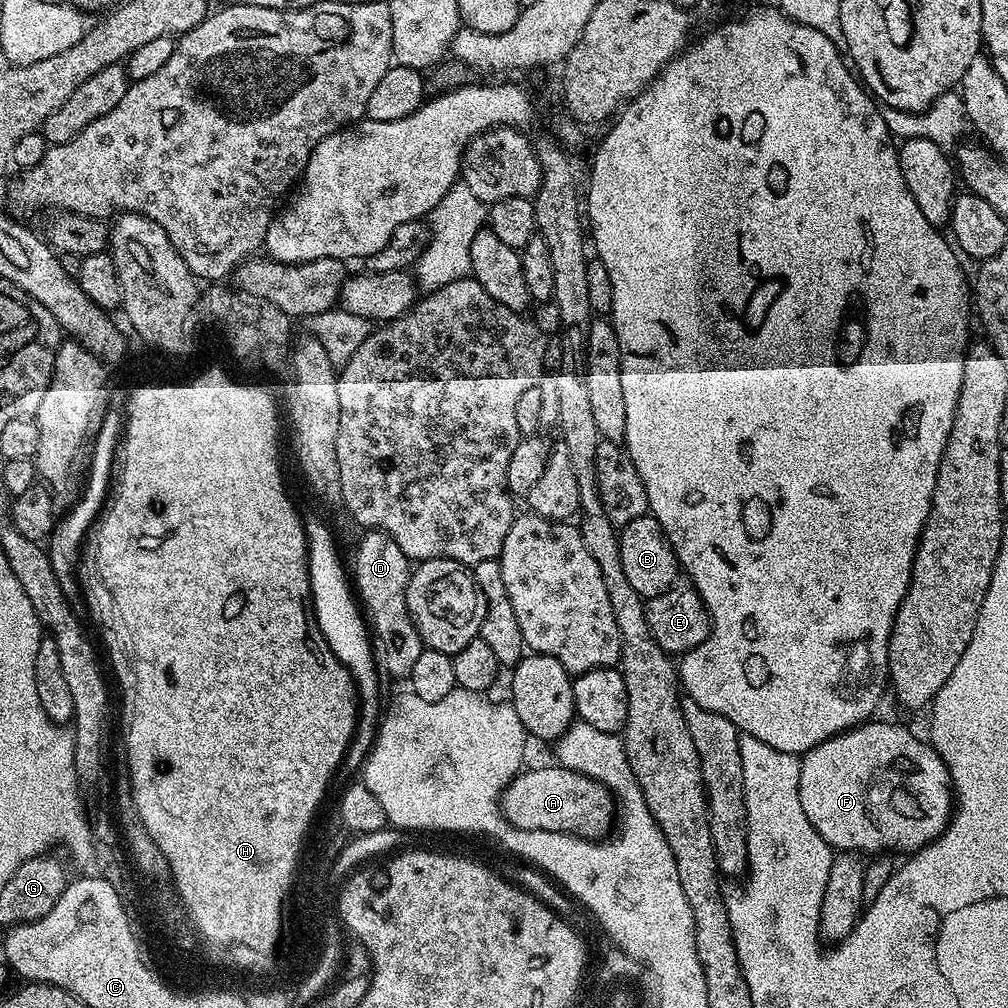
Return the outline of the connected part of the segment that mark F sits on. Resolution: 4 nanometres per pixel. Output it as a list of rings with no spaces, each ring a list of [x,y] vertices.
[[[865,722],[856,725],[855,728],[847,728],[845,732],[836,733],[800,756],[798,798],[802,798],[802,810],[806,810],[806,818],[810,818],[808,827],[834,850],[859,854],[867,854],[866,852],[872,852],[868,854],[906,854],[906,846],[896,846],[884,836],[890,828],[886,828],[886,822],[880,824],[880,820],[882,820],[882,814],[886,812],[886,806],[898,806],[894,804],[892,798],[902,794],[896,794],[896,792],[902,792],[904,788],[914,788],[914,784],[908,784],[908,778],[918,774],[918,768],[916,768],[918,762],[916,764],[912,762],[918,758],[906,756],[906,752],[902,750],[896,752],[892,744],[886,744],[888,740],[896,740],[896,738],[884,738],[884,730],[874,732],[872,723]]]

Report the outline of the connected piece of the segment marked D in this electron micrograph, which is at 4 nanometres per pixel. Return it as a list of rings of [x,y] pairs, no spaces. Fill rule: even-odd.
[[[368,530],[363,535],[356,548],[354,591],[372,637],[372,653],[376,666],[385,677],[408,678],[414,670],[414,661],[418,659],[418,654],[422,654],[425,649],[406,606],[410,561],[406,554],[402,554],[398,542],[394,542],[394,538],[390,538],[385,532]]]

